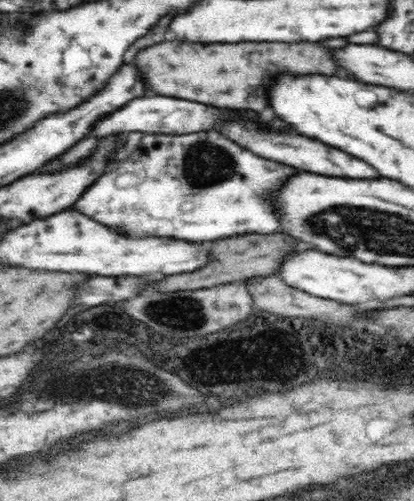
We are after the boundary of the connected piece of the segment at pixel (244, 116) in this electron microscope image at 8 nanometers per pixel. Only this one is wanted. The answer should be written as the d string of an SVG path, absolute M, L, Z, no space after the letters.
M237 111L237 117L229 119L229 123L223 123L219 127L219 131L227 139L231 139L233 143L237 143L237 145L256 156L297 167L301 171L323 173L323 175L331 175L331 177L379 177L379 173L371 165L367 165L365 161L361 161L357 157L351 157L349 153L343 153L341 149L323 145L321 141L309 139L309 137L303 137L303 135L273 133L267 127L263 127L261 123L253 123L253 119L259 119L259 115L255 111Z

